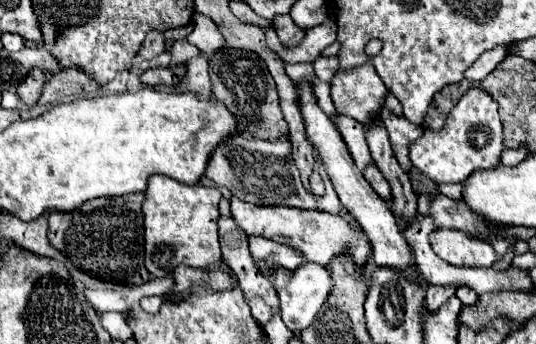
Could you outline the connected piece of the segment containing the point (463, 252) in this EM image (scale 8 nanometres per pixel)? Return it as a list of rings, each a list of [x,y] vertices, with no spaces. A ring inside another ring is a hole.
[[[434,230],[430,234],[430,244],[434,252],[452,266],[492,268],[496,262],[496,252],[490,244],[470,238],[458,230]]]

